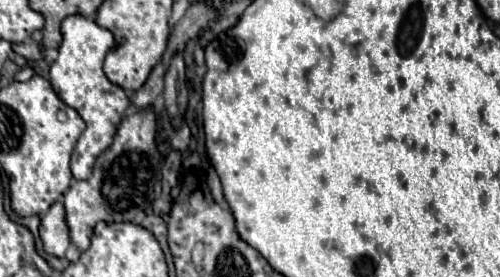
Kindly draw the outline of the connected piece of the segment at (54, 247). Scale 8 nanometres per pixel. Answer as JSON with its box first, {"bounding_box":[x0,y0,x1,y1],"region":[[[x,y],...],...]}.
{"bounding_box":[39,202,69,258],"region":[[[55,202],[41,218],[39,236],[47,254],[65,258],[65,250],[69,248],[69,230],[65,226],[65,210],[61,202]]]}

